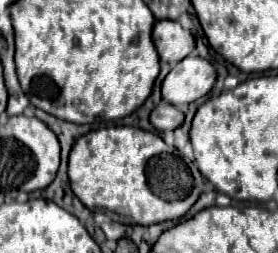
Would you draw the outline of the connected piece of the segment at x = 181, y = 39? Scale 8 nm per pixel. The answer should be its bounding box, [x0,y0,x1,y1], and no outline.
[154,21,196,69]

